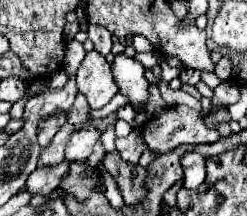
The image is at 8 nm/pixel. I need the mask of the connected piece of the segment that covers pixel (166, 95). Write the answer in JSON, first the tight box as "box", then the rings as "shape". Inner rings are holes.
{"box":[145,68,202,114],"shape":[[[145,68],[145,78],[150,84],[158,86],[161,95],[168,106],[172,107],[176,105],[186,105],[198,111],[201,114],[202,108],[199,104],[199,100],[184,92],[183,90],[172,90],[167,86],[162,78],[156,77],[150,68]]]}

